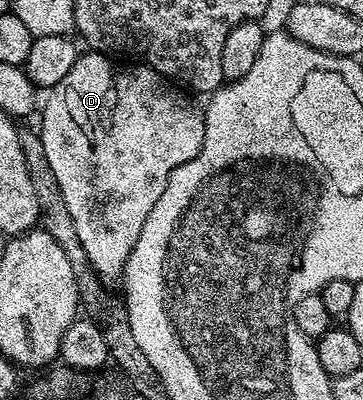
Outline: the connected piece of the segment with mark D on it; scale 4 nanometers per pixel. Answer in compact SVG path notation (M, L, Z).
M81 52L77 56L74 67L70 67L70 72L54 88L47 90L45 97L48 98L45 101L43 98L42 101L44 118L40 133L40 142L46 149L47 162L50 163L51 170L54 171L54 176L66 201L66 208L73 216L74 229L77 231L78 240L85 252L88 264L104 283L119 282L123 278L126 259L130 255L130 251L134 251L134 243L138 243L138 235L142 235L142 223L146 223L146 215L150 215L154 203L158 203L162 191L166 191L166 179L170 179L174 167L182 167L182 163L190 163L190 159L194 159L198 155L204 142L203 112L192 106L191 99L193 100L193 98L183 88L177 87L147 63L132 63L136 65L130 66L129 69L123 69L122 66L115 65L112 61L115 60L106 53Z

